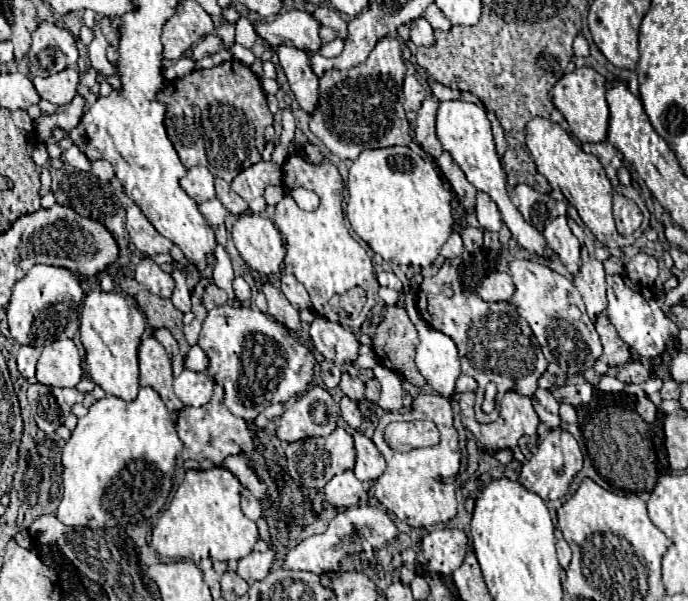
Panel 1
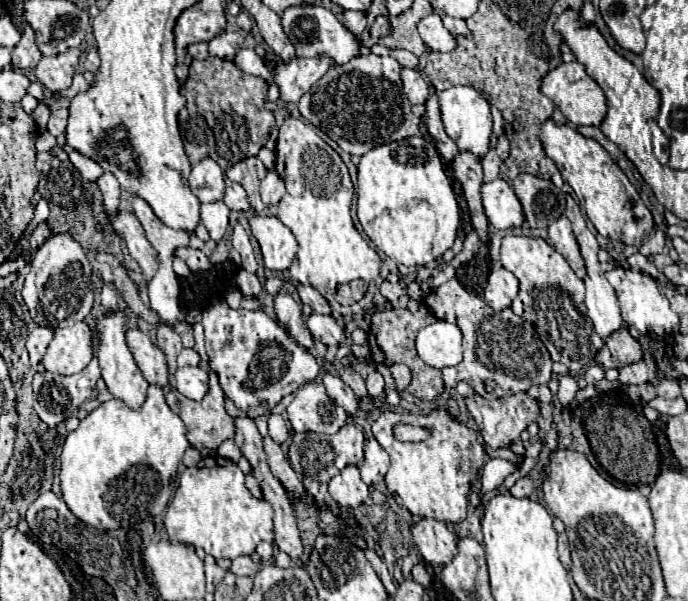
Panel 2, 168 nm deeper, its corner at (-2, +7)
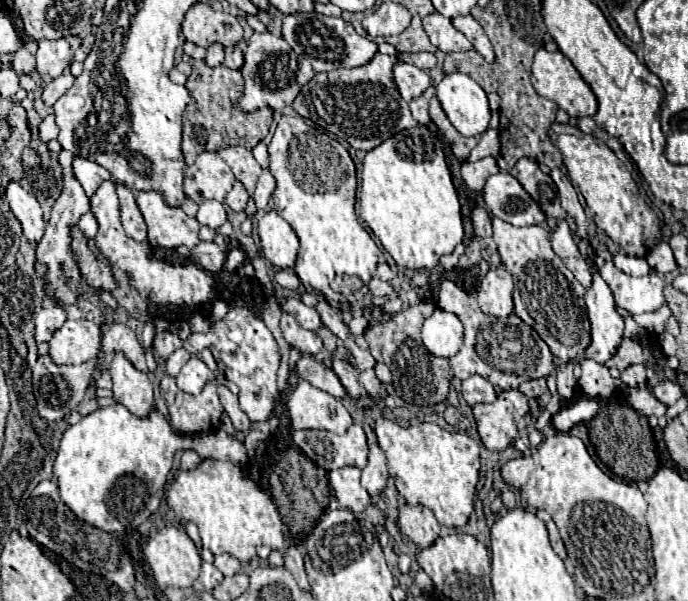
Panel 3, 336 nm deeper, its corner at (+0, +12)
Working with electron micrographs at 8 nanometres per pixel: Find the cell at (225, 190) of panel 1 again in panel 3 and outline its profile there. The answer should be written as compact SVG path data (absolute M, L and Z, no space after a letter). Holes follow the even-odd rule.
M235 182L235 184L233 184L233 190L231 190L231 192L227 194L227 198L225 198L227 206L229 206L231 210L235 210L235 212L245 210L247 200L249 200L249 194L247 194L247 190L245 190L245 186L243 186L241 182Z

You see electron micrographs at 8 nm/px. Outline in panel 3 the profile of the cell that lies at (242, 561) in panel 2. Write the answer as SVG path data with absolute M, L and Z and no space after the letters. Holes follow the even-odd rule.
M221 554L215 558L215 568L223 574L223 576L233 576L239 572L241 568L241 562L235 558L235 556L229 556L229 554Z

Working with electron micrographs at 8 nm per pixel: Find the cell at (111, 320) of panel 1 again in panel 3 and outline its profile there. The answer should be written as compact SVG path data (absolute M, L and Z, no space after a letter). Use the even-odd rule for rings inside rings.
M115 352L109 374L113 378L113 398L123 404L131 414L145 418L155 408L155 396L153 386L145 372L139 372L121 356L121 352Z

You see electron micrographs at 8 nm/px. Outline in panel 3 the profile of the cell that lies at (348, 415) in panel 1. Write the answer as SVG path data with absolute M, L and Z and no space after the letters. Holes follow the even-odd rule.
M301 356L295 364L295 372L301 380L307 380L315 388L325 390L325 392L333 394L339 400L345 396L345 388L341 386L335 372L331 368L327 368L325 364L317 362L313 356Z

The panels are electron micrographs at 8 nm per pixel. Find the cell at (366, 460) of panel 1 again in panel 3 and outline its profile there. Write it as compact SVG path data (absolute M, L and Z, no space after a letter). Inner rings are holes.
M363 424L363 430L365 430L367 442L369 442L369 462L361 472L361 486L369 492L369 496L375 498L387 488L387 478L389 478L387 458L377 444L377 436L375 436L373 428L369 424Z

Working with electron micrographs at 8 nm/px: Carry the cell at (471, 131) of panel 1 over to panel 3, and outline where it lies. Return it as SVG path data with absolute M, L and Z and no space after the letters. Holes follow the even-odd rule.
M447 74L437 86L437 98L449 122L463 136L483 134L489 126L489 102L485 90L467 74Z

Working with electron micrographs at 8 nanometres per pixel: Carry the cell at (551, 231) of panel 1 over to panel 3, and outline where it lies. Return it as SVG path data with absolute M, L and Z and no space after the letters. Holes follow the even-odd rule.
M565 220L559 222L557 228L553 230L553 234L551 234L551 246L553 246L555 254L563 260L563 264L573 272L573 276L585 288L589 288L591 286L591 280L593 280L591 270L589 270L587 262L583 260L581 252L577 250L577 244L575 244L575 240L571 236L571 230L569 230L569 226L567 226Z

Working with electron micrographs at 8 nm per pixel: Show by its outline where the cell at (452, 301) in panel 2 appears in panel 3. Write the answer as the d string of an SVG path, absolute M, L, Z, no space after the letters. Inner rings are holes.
M443 280L439 290L439 308L457 314L465 326L465 342L461 350L449 360L453 374L461 380L479 374L501 390L517 388L519 384L535 378L545 378L553 370L553 354L539 334L527 326L519 316L507 316L505 320L485 316L473 296L457 288L453 282Z

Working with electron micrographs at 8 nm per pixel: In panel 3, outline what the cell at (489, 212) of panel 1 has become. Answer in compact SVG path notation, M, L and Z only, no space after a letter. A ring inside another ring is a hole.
M497 172L487 178L483 188L487 210L513 226L531 226L547 220L539 204L509 172Z

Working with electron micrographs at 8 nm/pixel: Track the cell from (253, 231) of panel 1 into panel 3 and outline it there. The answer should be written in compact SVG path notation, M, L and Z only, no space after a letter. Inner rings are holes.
M275 210L267 212L259 220L259 238L263 256L275 266L275 270L293 268L299 250L299 238L289 222L285 222Z

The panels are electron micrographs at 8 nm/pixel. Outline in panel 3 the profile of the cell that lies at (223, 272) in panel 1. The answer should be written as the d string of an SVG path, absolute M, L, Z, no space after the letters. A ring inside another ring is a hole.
M207 200L199 206L199 212L197 212L197 220L199 224L205 224L209 228L219 228L221 224L225 224L227 220L227 214L225 214L225 206L217 200Z

